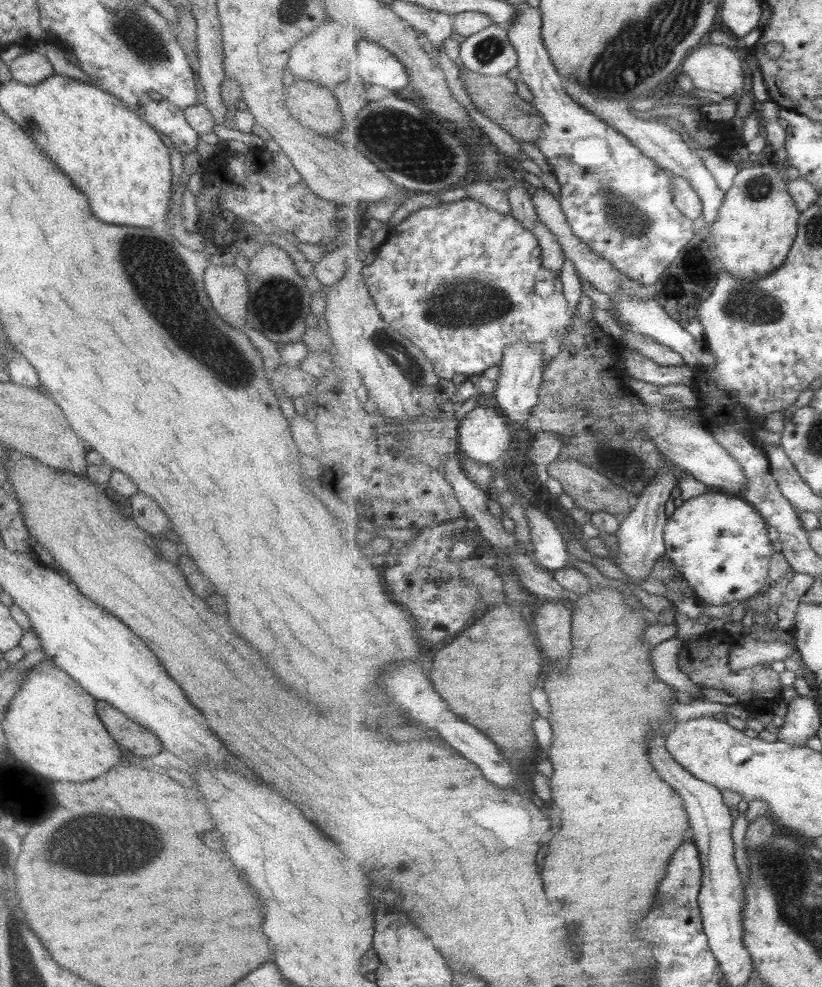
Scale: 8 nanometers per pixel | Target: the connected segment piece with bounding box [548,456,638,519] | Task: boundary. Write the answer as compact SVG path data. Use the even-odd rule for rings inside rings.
M560 456L558 460L554 460L548 466L548 472L550 476L562 484L566 494L576 501L578 507L589 511L591 514L594 512L610 512L610 514L625 519L638 503L637 496L630 489L618 485L610 477L576 459Z

